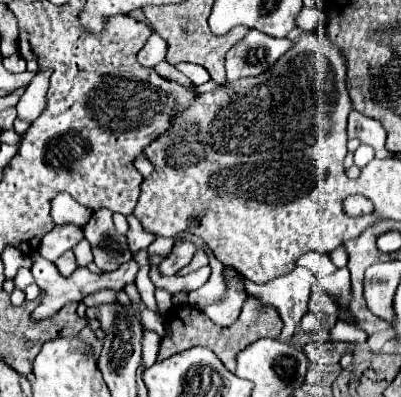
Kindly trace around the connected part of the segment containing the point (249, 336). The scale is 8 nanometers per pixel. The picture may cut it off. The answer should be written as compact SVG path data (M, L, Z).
M249 295L249 299L243 305L243 311L241 311L237 323L233 323L233 327L217 327L203 311L199 311L197 307L191 307L191 305L171 307L167 311L165 319L169 323L169 331L167 331L167 337L161 339L161 349L159 349L159 357L157 357L159 361L175 355L175 353L181 353L189 347L199 345L199 347L211 349L221 359L221 363L225 363L225 367L229 371L235 371L235 363L237 363L235 355L241 351L241 347L245 347L261 337L279 337L279 333L281 333L279 313L271 305L261 303L255 295Z

